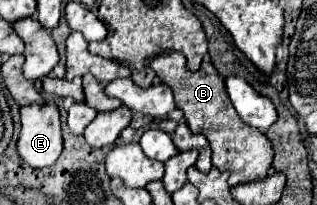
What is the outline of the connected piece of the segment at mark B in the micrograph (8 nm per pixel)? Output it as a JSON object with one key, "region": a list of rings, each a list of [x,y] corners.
{"region":[[[168,52],[156,56],[150,66],[156,70],[156,76],[172,88],[176,96],[176,106],[184,112],[186,124],[192,128],[192,132],[202,132],[208,138],[212,146],[212,164],[220,170],[230,172],[230,186],[254,178],[264,178],[268,174],[268,168],[272,166],[274,158],[272,144],[260,130],[240,120],[228,98],[224,78],[218,74],[212,62],[202,62],[198,72],[190,72],[186,68],[186,58],[182,56],[182,52]]]}

